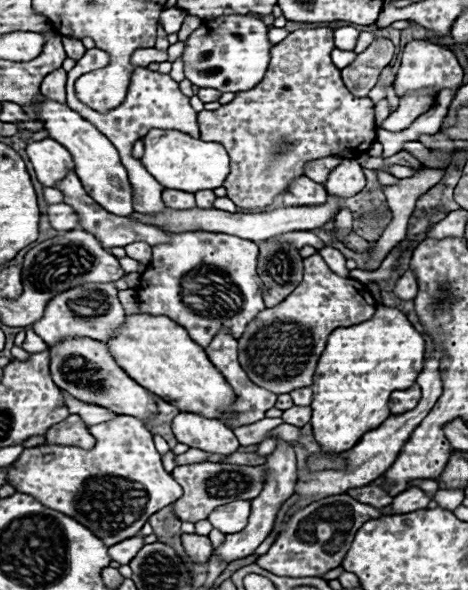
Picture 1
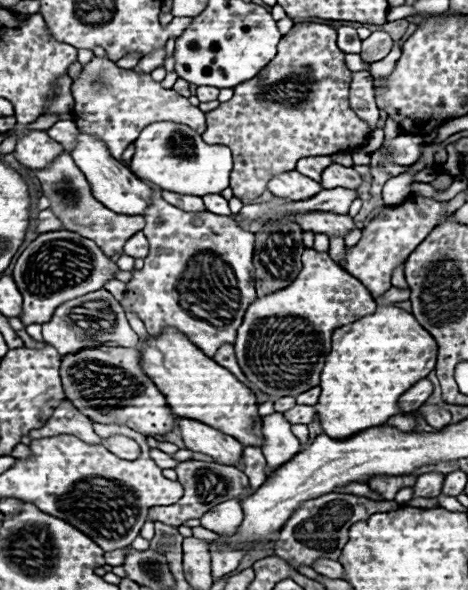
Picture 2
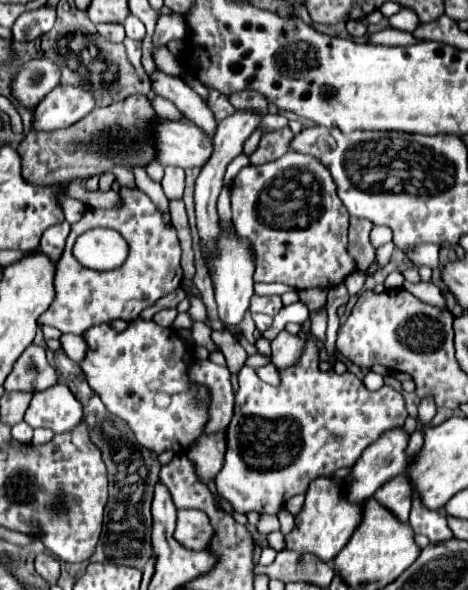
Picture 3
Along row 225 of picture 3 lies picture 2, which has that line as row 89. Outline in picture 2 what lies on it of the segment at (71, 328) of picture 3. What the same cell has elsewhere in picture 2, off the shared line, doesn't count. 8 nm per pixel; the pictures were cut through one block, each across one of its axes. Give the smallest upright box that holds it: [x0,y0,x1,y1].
[72,58,206,160]

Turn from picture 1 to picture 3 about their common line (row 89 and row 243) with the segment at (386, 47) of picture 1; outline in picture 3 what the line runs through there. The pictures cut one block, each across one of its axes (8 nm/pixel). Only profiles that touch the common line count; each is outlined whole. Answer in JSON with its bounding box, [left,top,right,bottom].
[348,218,374,272]

